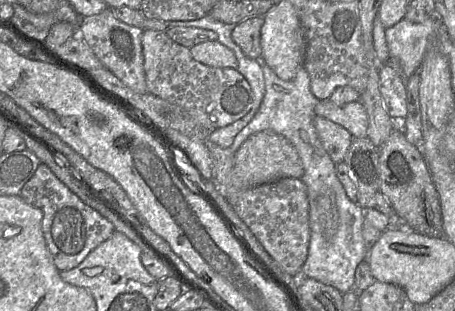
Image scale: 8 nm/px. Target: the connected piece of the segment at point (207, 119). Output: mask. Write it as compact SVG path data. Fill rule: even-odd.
M144 30L141 40L147 93L185 109L210 131L228 126L250 111L253 92L237 69L214 68L196 61L190 48L177 44L162 31Z

